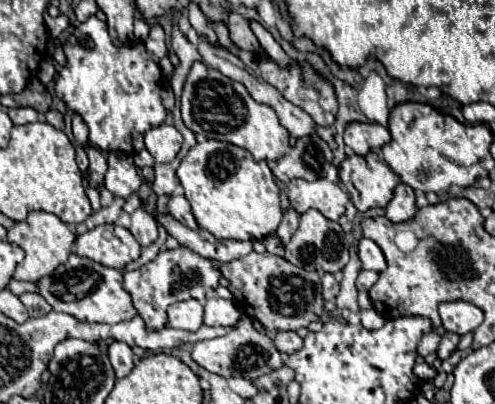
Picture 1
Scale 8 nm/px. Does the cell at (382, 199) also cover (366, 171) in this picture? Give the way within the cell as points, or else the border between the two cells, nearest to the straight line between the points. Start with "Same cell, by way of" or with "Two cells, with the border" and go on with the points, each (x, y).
Same cell, by way of (374, 185)

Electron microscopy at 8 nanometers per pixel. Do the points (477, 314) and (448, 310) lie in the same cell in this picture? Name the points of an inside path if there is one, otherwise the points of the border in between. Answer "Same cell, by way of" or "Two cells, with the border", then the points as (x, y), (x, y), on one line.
Same cell, by way of (463, 308)

